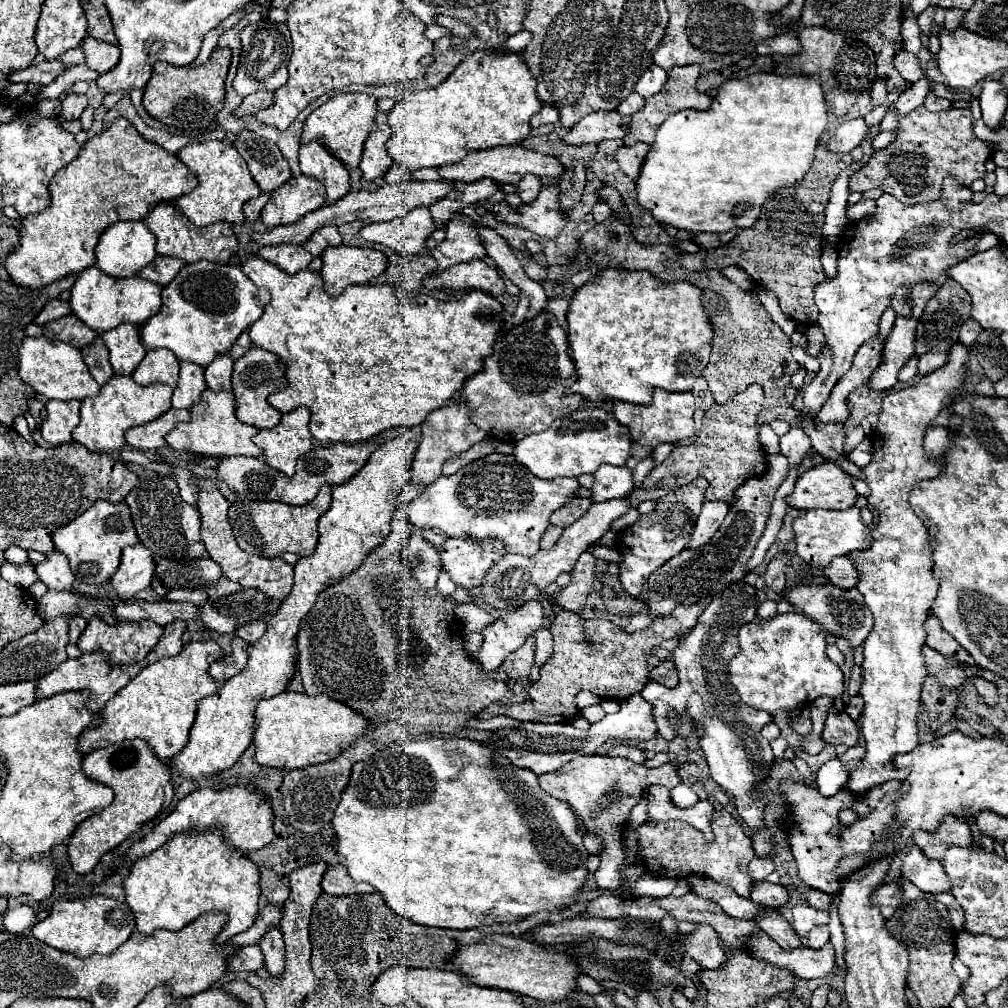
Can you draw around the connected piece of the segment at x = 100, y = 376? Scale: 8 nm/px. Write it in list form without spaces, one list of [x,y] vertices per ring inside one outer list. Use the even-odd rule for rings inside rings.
[[[96,336],[94,342],[90,342],[88,346],[84,346],[80,352],[84,356],[86,366],[90,368],[90,374],[94,376],[94,380],[100,386],[114,376],[114,370],[112,370],[110,360],[108,360],[108,348],[104,346],[102,336]]]

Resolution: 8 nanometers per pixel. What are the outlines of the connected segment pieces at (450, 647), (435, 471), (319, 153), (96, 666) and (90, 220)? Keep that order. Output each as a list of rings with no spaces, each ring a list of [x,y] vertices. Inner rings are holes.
[[[394,528],[388,538],[384,538],[384,542],[380,546],[376,546],[368,556],[366,560],[362,562],[362,566],[358,570],[354,570],[352,574],[348,574],[346,578],[342,578],[340,582],[328,586],[326,590],[320,592],[320,598],[316,600],[316,604],[312,606],[312,610],[306,614],[306,618],[300,622],[300,632],[298,632],[298,672],[300,672],[300,678],[302,678],[302,684],[304,684],[304,690],[310,694],[310,696],[318,696],[318,694],[324,694],[332,700],[338,700],[338,702],[346,702],[346,706],[350,706],[352,710],[356,710],[358,714],[362,714],[364,718],[370,720],[372,728],[368,728],[360,738],[356,738],[356,742],[352,742],[352,746],[348,746],[346,750],[342,750],[340,756],[328,760],[328,762],[320,762],[320,764],[312,764],[312,766],[306,766],[306,768],[298,768],[298,770],[292,770],[292,772],[286,772],[284,778],[282,778],[282,796],[288,804],[292,804],[292,812],[288,812],[288,820],[290,824],[296,828],[296,830],[302,830],[302,832],[308,832],[308,834],[318,834],[324,826],[330,824],[332,816],[334,816],[334,810],[340,802],[340,794],[342,790],[346,788],[348,780],[350,780],[350,770],[352,770],[352,764],[354,762],[360,762],[360,760],[366,760],[370,758],[374,752],[382,750],[382,748],[388,748],[392,744],[400,744],[400,742],[406,742],[408,738],[412,736],[420,736],[420,734],[458,734],[460,730],[466,728],[466,724],[470,720],[476,718],[476,714],[480,710],[484,710],[486,706],[495,702],[504,703],[504,697],[506,690],[508,690],[508,684],[506,682],[500,682],[500,680],[488,680],[484,678],[484,674],[480,674],[480,664],[474,660],[470,660],[464,652],[462,652],[462,646],[460,646],[460,632],[456,628],[456,620],[454,620],[454,606],[458,602],[474,602],[476,598],[472,598],[464,588],[458,588],[450,598],[442,598],[438,594],[436,588],[430,588],[430,590],[422,590],[420,586],[416,586],[416,580],[410,572],[410,568],[404,564],[404,540],[410,536],[410,530],[402,530],[402,528]]]
[[[460,400],[458,402],[448,402],[446,406],[428,414],[426,422],[422,424],[422,440],[420,440],[420,446],[416,450],[412,472],[410,472],[414,486],[424,488],[430,482],[434,482],[436,478],[440,478],[440,468],[452,454],[464,452],[464,450],[482,442],[488,436],[478,426],[472,426],[470,414],[472,414],[472,410],[468,410],[468,406],[464,406],[464,402],[460,402]]]
[[[316,140],[302,144],[298,158],[302,174],[312,176],[324,184],[328,204],[340,200],[350,190],[350,174],[346,166],[336,156],[332,156],[332,152],[324,144]]]
[[[82,654],[76,660],[66,660],[64,664],[60,664],[58,668],[54,668],[50,674],[46,674],[44,678],[40,678],[36,682],[36,700],[60,694],[60,692],[68,692],[68,690],[88,690],[90,698],[86,702],[88,710],[92,712],[100,712],[104,708],[104,704],[118,692],[122,690],[130,680],[130,672],[126,666],[110,666],[108,662],[104,662],[104,654]]]
[[[116,118],[102,134],[90,138],[82,146],[78,158],[72,160],[70,166],[54,174],[50,182],[52,204],[48,210],[40,214],[32,214],[22,220],[22,228],[20,228],[22,240],[20,246],[16,246],[14,252],[8,256],[6,270],[12,282],[30,288],[46,286],[68,274],[78,274],[96,262],[94,246],[98,244],[100,234],[108,226],[120,220],[142,220],[142,216],[148,212],[150,206],[160,202],[174,202],[182,194],[194,190],[196,184],[198,184],[196,174],[188,166],[184,166],[184,162],[180,162],[176,154],[148,142],[138,130],[134,130],[132,122],[128,122],[126,118]]]

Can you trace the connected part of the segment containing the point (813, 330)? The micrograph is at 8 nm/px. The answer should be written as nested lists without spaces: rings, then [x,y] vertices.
[[[818,324],[808,326],[808,330],[806,330],[806,338],[808,338],[808,342],[810,342],[810,346],[808,346],[808,354],[816,356],[816,354],[820,352],[822,344],[824,344],[824,334],[822,334],[820,326],[818,326]]]

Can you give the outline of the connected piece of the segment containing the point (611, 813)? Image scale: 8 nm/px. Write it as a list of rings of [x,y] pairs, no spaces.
[[[588,756],[588,758],[576,758],[568,762],[564,768],[542,774],[540,776],[540,786],[546,790],[550,796],[564,800],[572,806],[578,822],[586,828],[586,832],[596,832],[600,834],[604,846],[600,850],[600,868],[596,870],[594,878],[596,884],[604,890],[626,890],[628,880],[624,878],[620,866],[626,862],[624,850],[622,850],[622,836],[624,826],[628,822],[630,810],[642,800],[642,790],[652,786],[652,784],[662,784],[666,788],[674,788],[680,784],[680,776],[676,772],[674,764],[664,764],[658,768],[646,768],[644,764],[634,764],[628,758],[608,758],[608,756]]]

